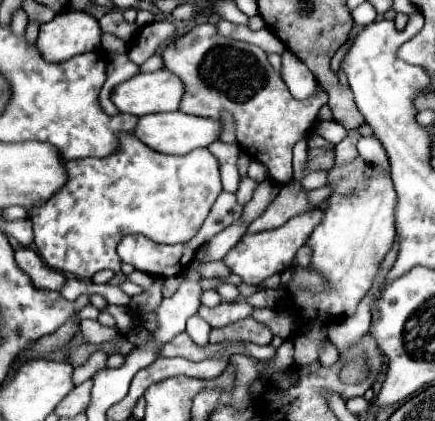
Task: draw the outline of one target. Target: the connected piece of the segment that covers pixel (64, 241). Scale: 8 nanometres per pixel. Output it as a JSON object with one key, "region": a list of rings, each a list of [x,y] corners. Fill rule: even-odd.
{"region":[[[122,134],[120,136],[120,148],[118,152],[114,152],[112,156],[108,158],[82,158],[82,160],[70,160],[66,162],[66,170],[68,170],[68,182],[62,190],[58,190],[44,206],[34,206],[30,212],[28,212],[28,218],[32,220],[32,228],[34,228],[34,244],[40,252],[40,256],[44,258],[46,264],[50,264],[50,268],[54,270],[60,270],[60,272],[70,272],[78,278],[92,278],[96,272],[100,270],[114,270],[116,274],[120,272],[120,258],[116,254],[116,246],[118,242],[128,236],[128,234],[144,234],[148,238],[152,238],[154,242],[162,242],[162,244],[178,244],[178,242],[186,242],[190,240],[202,226],[202,222],[206,220],[212,204],[216,202],[218,194],[222,192],[222,184],[220,184],[220,164],[218,164],[218,158],[208,150],[208,148],[196,148],[184,156],[166,156],[166,154],[158,154],[154,152],[152,148],[148,148],[144,142],[140,142],[136,136],[132,134]]]}

